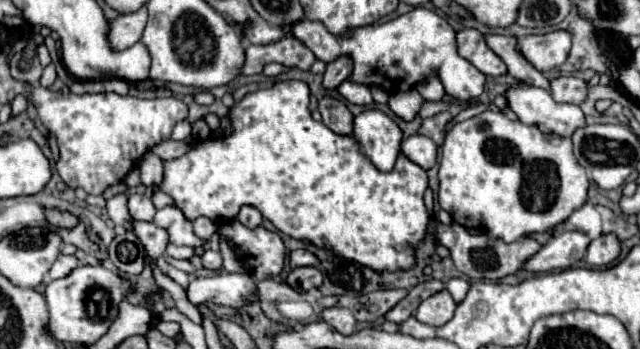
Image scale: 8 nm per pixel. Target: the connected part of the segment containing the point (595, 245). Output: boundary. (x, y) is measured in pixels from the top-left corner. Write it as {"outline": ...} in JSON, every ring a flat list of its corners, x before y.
{"outline":[[602,234,590,242,586,262,590,266,606,266,620,256,620,240,616,234]]}

